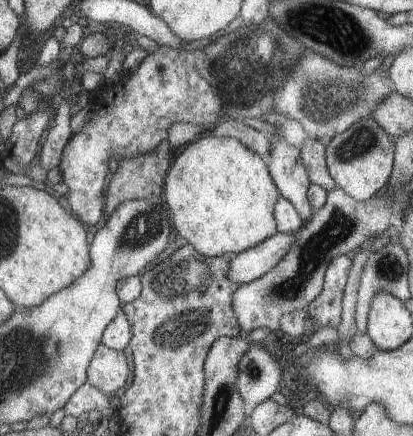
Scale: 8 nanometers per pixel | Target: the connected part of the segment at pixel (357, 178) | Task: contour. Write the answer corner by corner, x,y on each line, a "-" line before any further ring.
370,116
336,134
326,145
326,167
336,186
359,202
381,193
393,168
395,139

